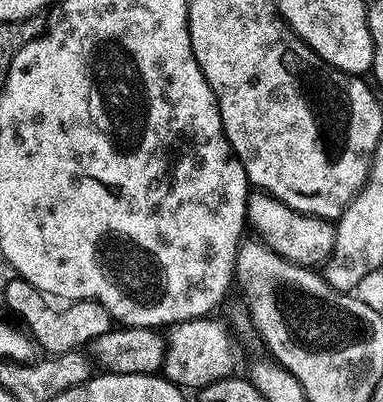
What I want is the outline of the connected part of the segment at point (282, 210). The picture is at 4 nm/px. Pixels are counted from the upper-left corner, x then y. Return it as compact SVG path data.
M257 189L249 192L246 201L246 217L249 226L255 227L262 234L259 235L261 242L282 259L287 259L289 263L297 263L299 267L318 269L333 256L336 227L329 219L318 219L315 215L304 215L300 211L293 211L288 205L273 199L265 191Z

